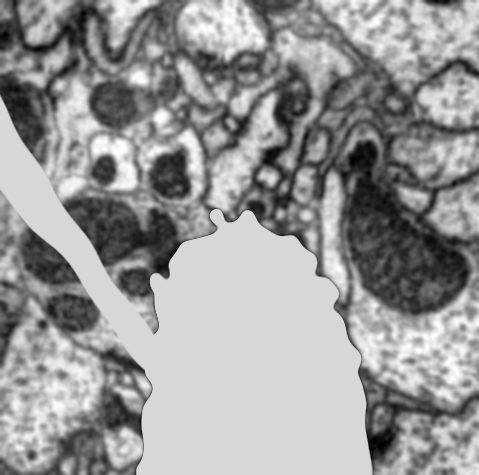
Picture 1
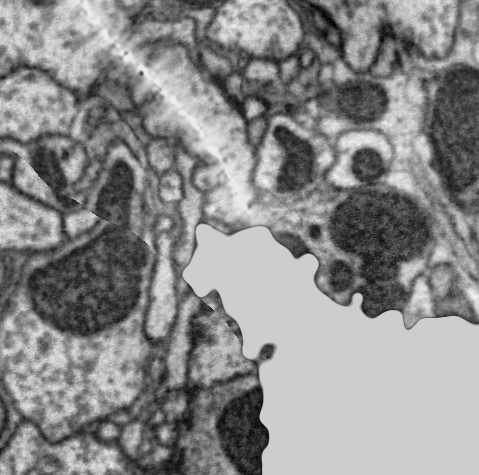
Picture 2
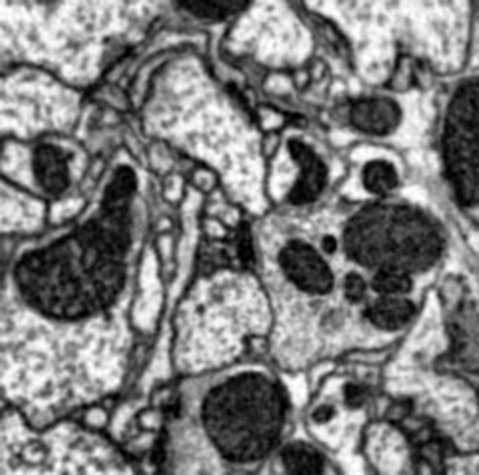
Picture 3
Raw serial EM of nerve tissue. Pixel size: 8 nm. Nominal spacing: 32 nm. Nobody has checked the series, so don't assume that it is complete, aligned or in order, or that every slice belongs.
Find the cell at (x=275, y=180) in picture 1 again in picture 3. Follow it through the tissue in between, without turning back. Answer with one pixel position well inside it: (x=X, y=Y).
(x=204, y=178)

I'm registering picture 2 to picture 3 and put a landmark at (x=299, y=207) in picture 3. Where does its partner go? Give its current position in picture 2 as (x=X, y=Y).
(x=285, y=194)

